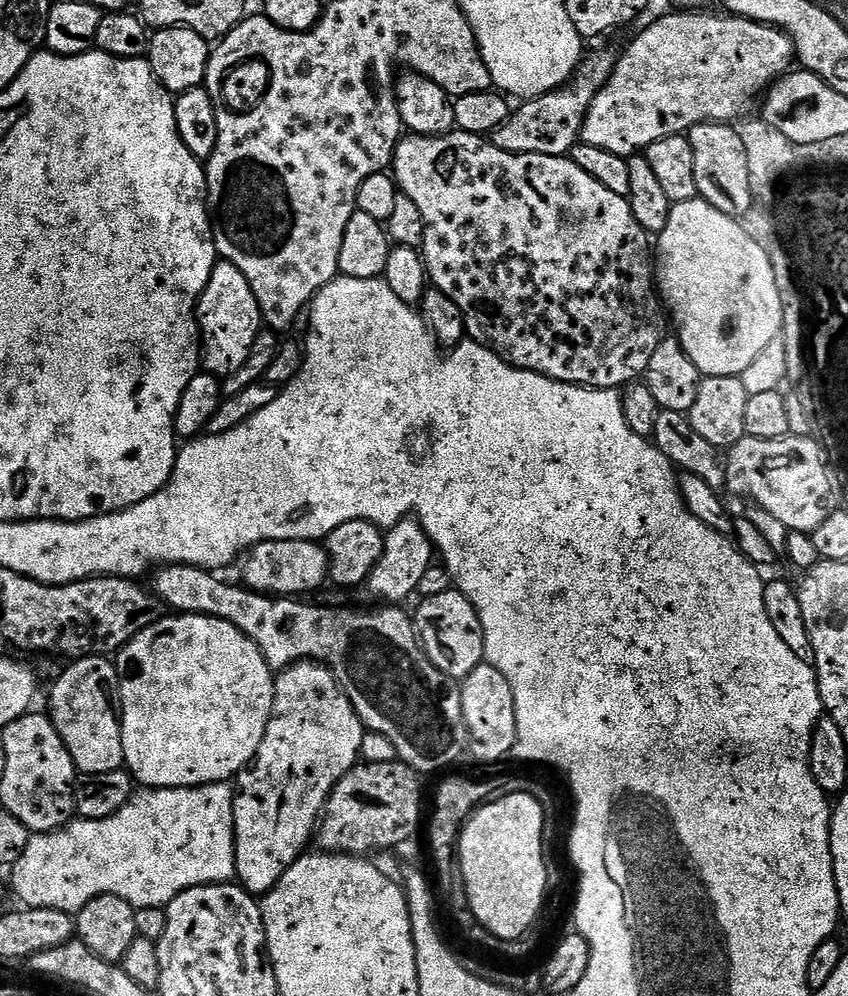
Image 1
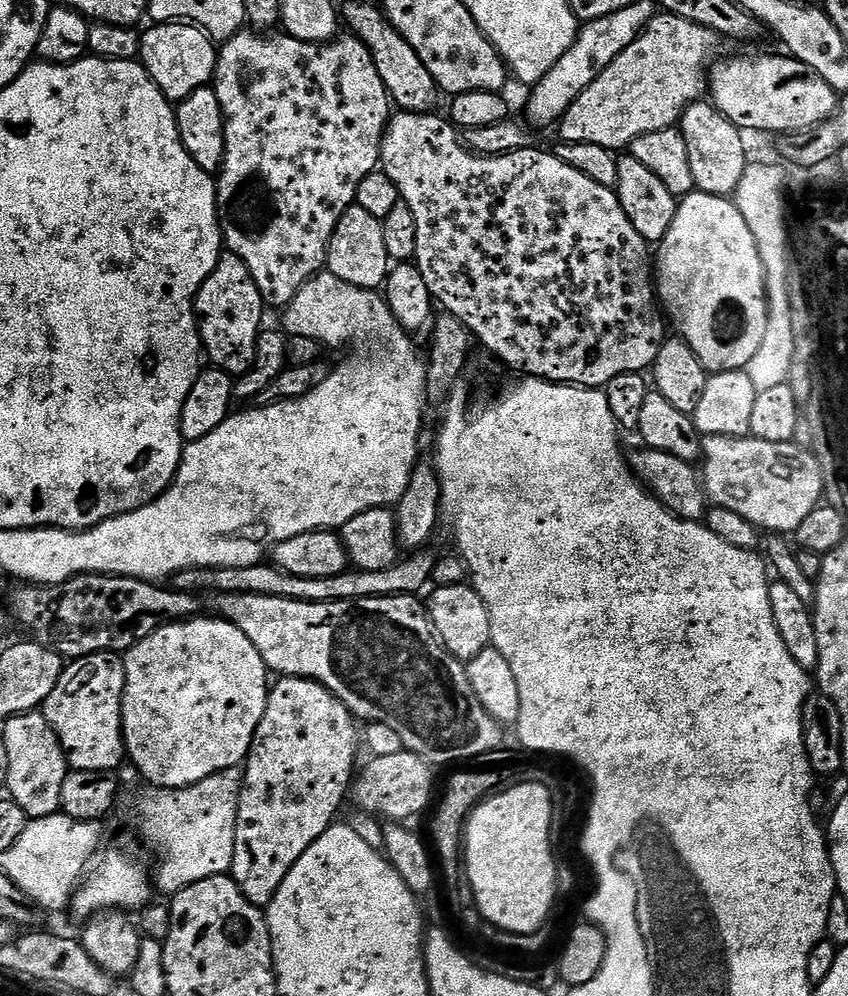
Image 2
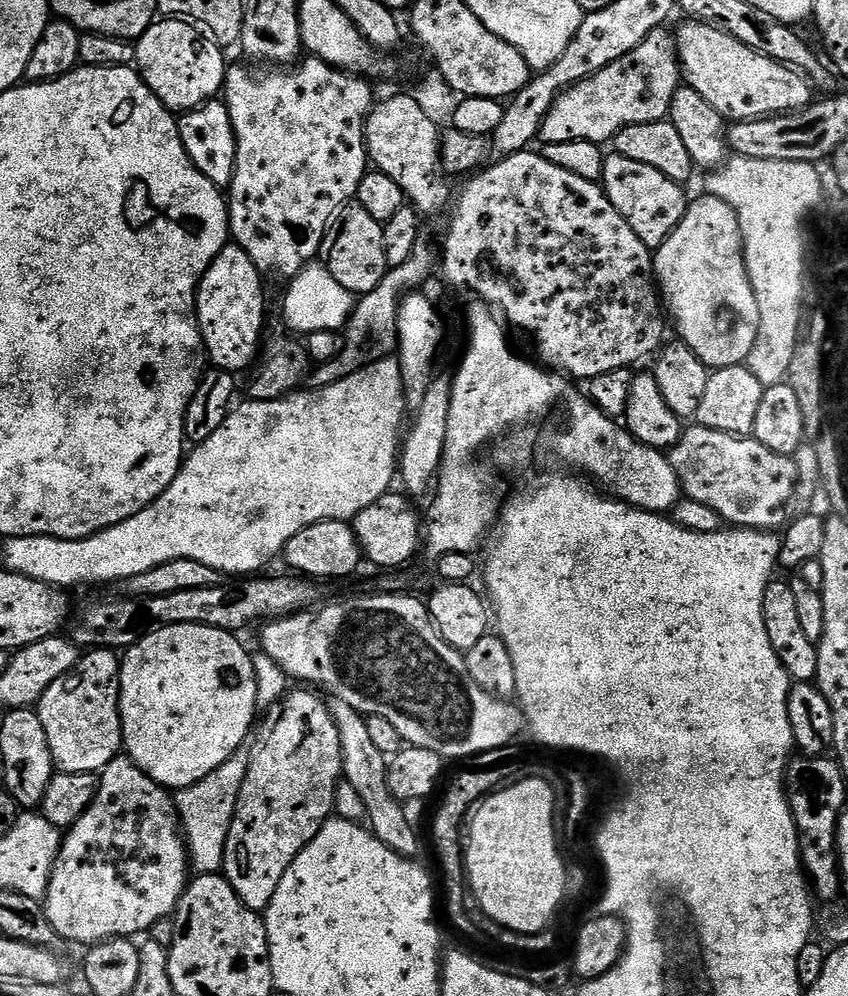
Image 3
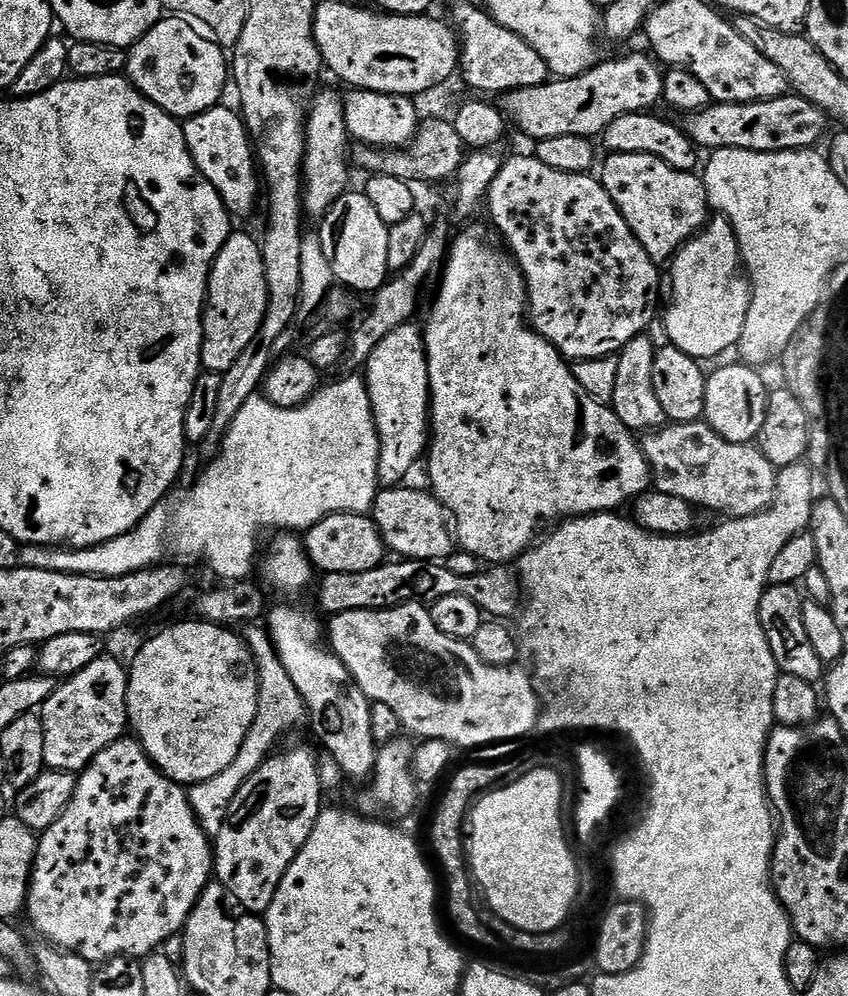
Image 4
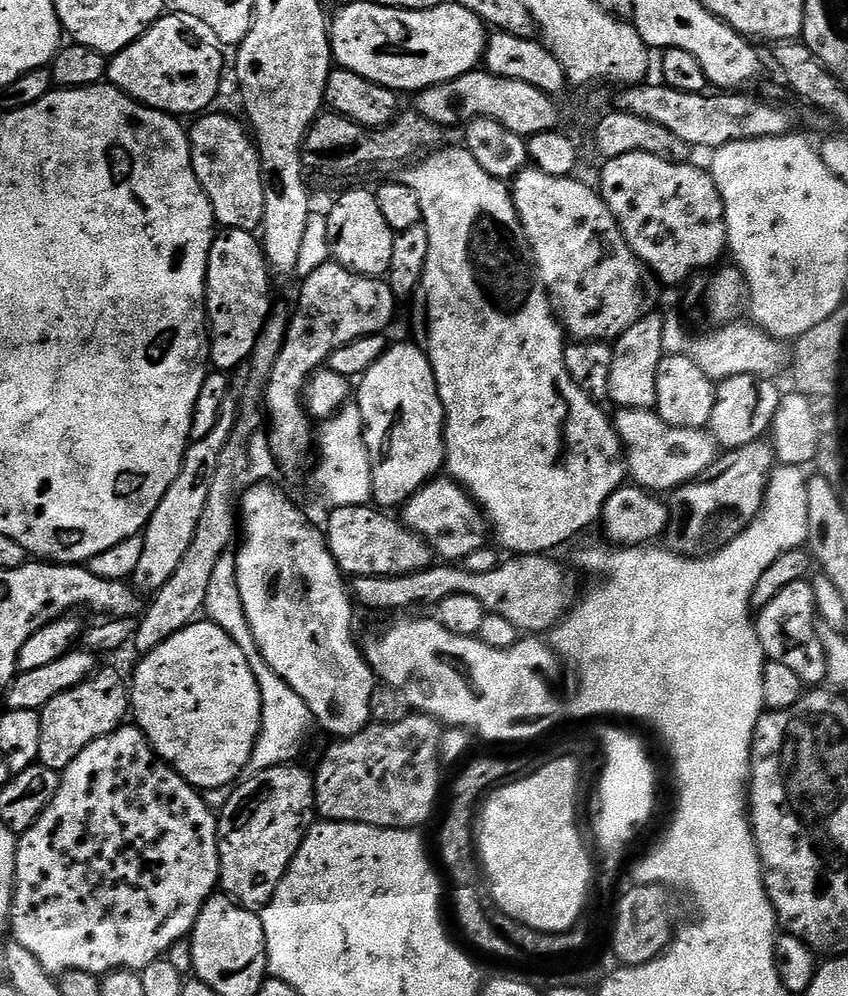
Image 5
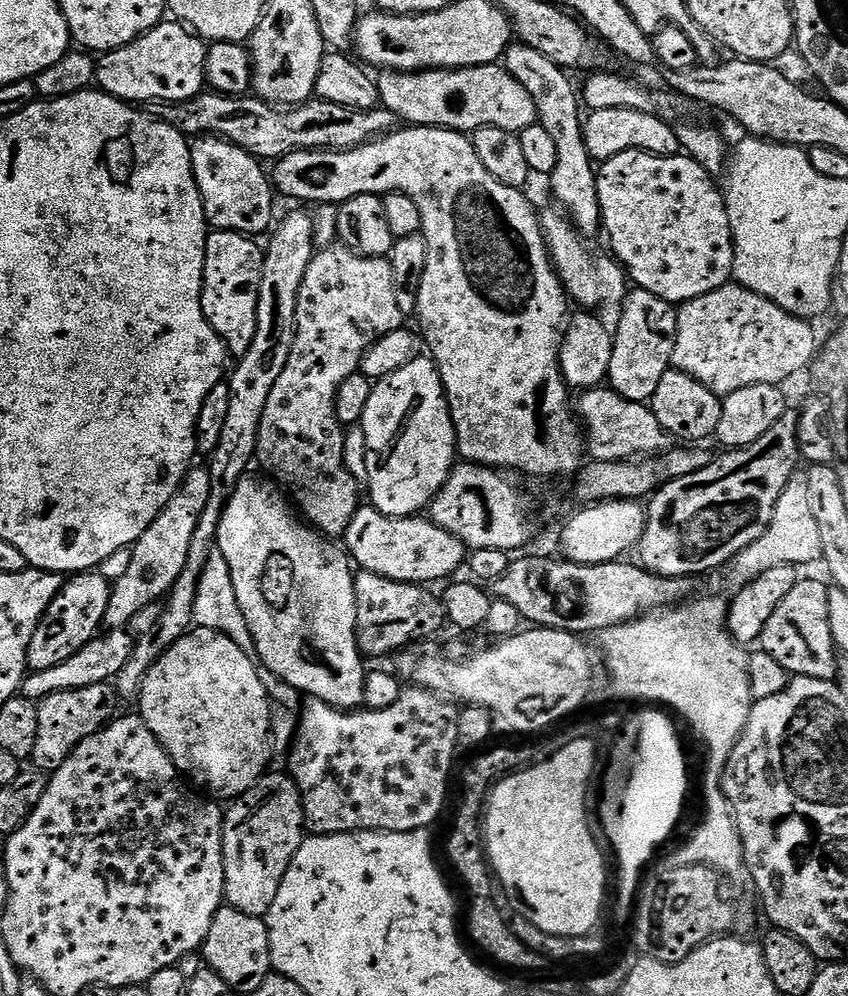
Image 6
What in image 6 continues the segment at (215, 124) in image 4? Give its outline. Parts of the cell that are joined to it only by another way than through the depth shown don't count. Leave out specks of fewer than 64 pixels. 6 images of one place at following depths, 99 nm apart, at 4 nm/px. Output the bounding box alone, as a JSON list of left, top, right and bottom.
[190,135,274,238]

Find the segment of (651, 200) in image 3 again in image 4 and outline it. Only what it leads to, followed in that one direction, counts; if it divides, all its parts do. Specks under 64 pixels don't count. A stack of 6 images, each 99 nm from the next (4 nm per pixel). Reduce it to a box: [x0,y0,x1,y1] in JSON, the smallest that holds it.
[598,154,710,262]

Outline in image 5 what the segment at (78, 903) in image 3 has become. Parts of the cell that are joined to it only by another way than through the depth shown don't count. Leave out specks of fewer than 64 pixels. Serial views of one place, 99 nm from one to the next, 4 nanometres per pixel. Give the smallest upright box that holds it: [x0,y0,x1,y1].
[10,726,220,978]

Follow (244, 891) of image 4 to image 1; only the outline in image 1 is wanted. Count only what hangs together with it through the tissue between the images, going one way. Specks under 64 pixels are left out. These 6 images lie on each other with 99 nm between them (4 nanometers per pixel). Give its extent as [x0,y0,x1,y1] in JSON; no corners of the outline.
[232,662,366,898]

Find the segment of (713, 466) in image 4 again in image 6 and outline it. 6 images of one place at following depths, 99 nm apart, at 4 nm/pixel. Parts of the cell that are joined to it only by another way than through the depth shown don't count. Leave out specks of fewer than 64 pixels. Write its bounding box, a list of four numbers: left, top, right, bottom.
[574,386,670,461]

